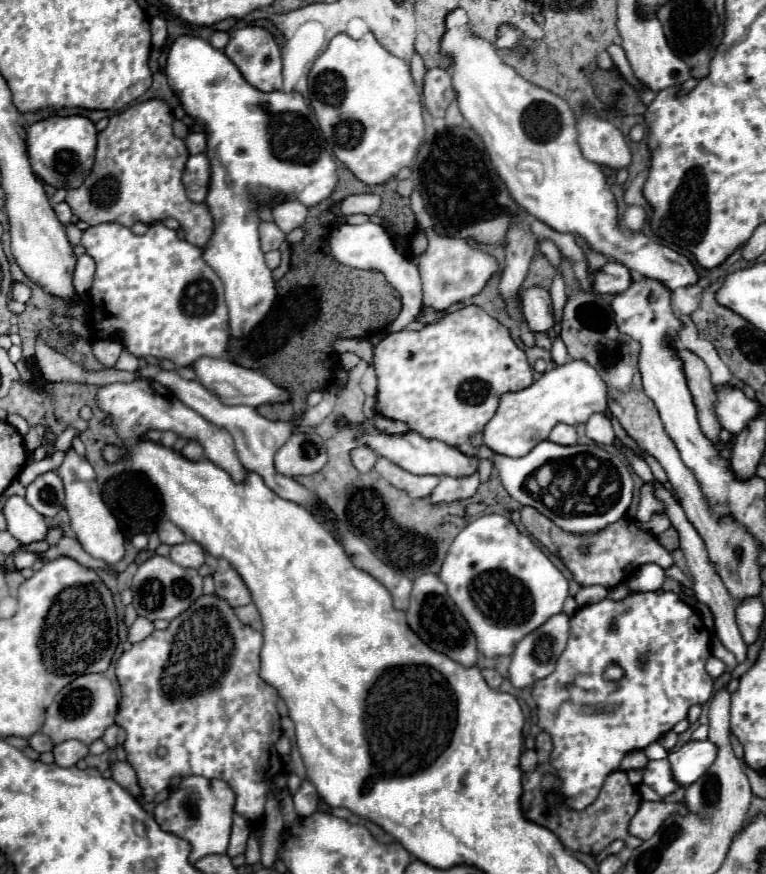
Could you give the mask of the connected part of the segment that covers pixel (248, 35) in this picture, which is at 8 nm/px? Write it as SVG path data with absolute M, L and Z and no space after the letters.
M249 25L249 27L243 27L243 29L231 31L229 43L223 51L237 65L241 75L245 75L245 79L249 83L253 83L253 87L257 87L259 91L281 89L281 49L279 49L273 33L269 33L265 27Z

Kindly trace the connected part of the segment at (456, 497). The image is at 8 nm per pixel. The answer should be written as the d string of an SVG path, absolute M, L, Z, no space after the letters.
M471 475L471 477L441 477L439 485L433 489L431 503L453 503L453 501L463 501L469 499L477 493L479 489L479 475Z

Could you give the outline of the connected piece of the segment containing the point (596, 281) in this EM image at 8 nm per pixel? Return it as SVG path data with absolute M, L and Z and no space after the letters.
M612 262L605 264L593 277L593 289L597 293L623 293L633 283L629 269L617 262L611 265Z

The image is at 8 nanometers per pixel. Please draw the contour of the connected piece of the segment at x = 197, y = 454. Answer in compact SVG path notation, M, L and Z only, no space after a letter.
M189 441L189 443L181 449L181 453L183 453L187 459L191 459L191 461L199 461L199 459L203 457L203 445L197 443L197 441Z

